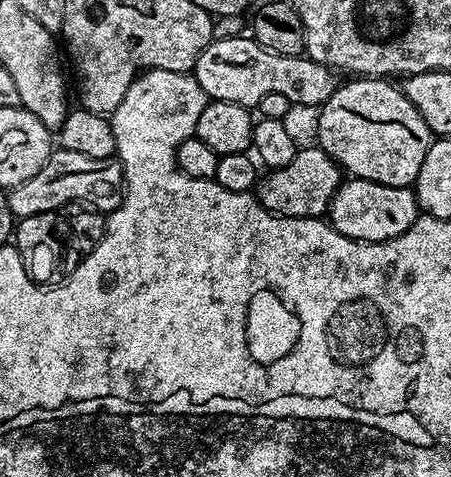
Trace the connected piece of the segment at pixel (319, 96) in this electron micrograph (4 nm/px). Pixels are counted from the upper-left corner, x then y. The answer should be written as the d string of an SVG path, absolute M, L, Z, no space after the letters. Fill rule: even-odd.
M216 37L195 61L193 77L197 84L201 84L208 99L255 108L265 96L280 94L291 103L319 108L329 100L329 96L333 96L337 85L336 71L306 56L294 58L274 54L256 44L254 37L246 37Z

